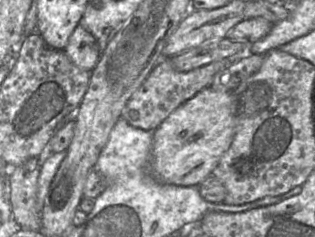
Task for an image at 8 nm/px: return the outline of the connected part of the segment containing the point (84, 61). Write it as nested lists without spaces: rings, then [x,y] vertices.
[[[81,24],[71,34],[64,50],[73,64],[88,72],[95,68],[100,58],[98,41]]]

